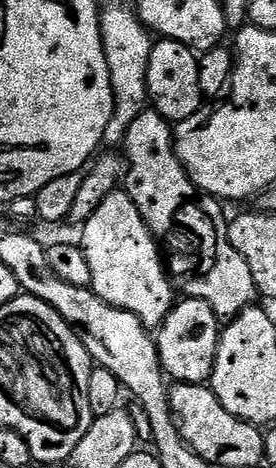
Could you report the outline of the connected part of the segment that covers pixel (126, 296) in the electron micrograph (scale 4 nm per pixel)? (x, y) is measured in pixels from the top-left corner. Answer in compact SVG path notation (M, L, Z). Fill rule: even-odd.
M118 191L111 195L107 195L107 199L103 199L103 203L99 203L99 211L95 211L95 215L91 215L91 219L85 222L80 233L81 238L79 238L79 244L81 248L85 250L87 267L91 267L91 288L94 293L99 295L99 299L103 299L109 305L114 305L116 309L122 309L128 313L134 313L134 315L136 315L136 317L139 318L147 327L160 326L166 315L169 314L169 310L172 309L175 304L175 290L170 274L167 272L167 269L164 269L164 267L161 266L161 253L157 250L156 239L149 234L152 233L150 226L146 225L145 220L143 220L139 215L135 203L129 198L129 194L124 191Z

